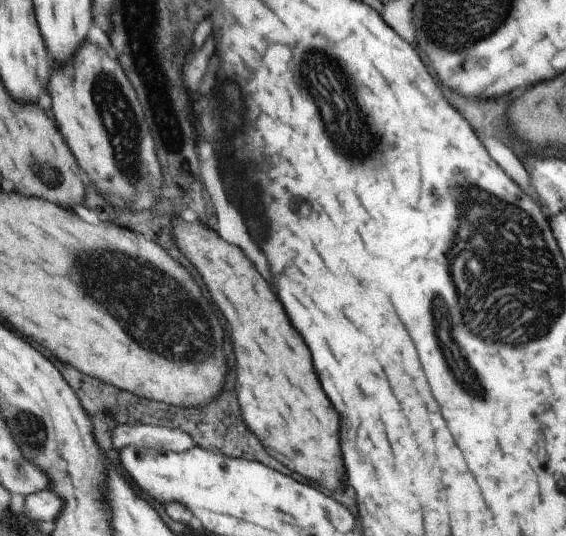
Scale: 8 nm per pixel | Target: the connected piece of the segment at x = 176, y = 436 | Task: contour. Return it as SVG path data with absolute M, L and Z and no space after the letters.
M139 421L116 426L112 430L111 440L117 450L132 446L167 449L180 453L197 445L192 436L183 430L163 425L146 425Z

